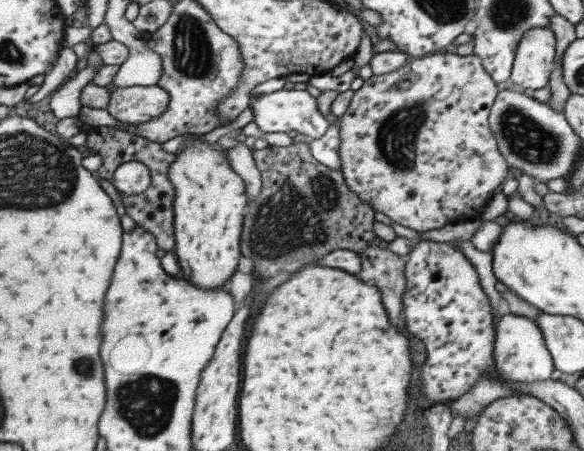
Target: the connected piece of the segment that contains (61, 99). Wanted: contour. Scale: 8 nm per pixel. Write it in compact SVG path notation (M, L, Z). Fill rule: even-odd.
M94 49L87 56L85 68L76 72L71 78L66 78L51 92L48 97L49 110L56 119L78 116L80 111L80 93L84 85L93 77L92 73L101 67L104 69L104 63Z

